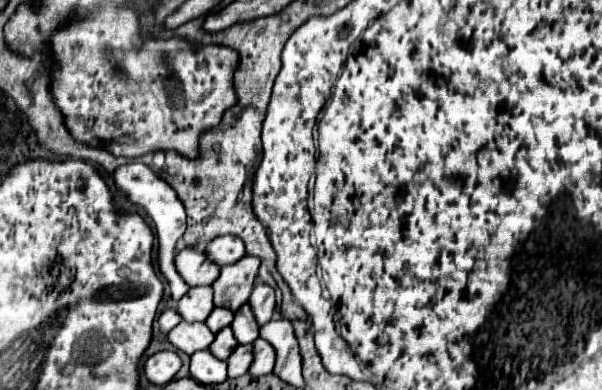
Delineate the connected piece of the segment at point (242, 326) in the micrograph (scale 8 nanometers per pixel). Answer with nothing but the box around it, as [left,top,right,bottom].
[231,303,259,345]

